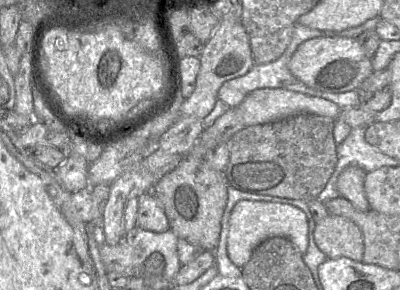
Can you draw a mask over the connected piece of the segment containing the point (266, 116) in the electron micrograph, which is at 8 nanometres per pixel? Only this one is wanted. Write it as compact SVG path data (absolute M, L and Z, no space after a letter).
M283 88L255 90L236 109L240 110L246 127L272 123L303 113L337 119L342 111L337 104L322 97Z

